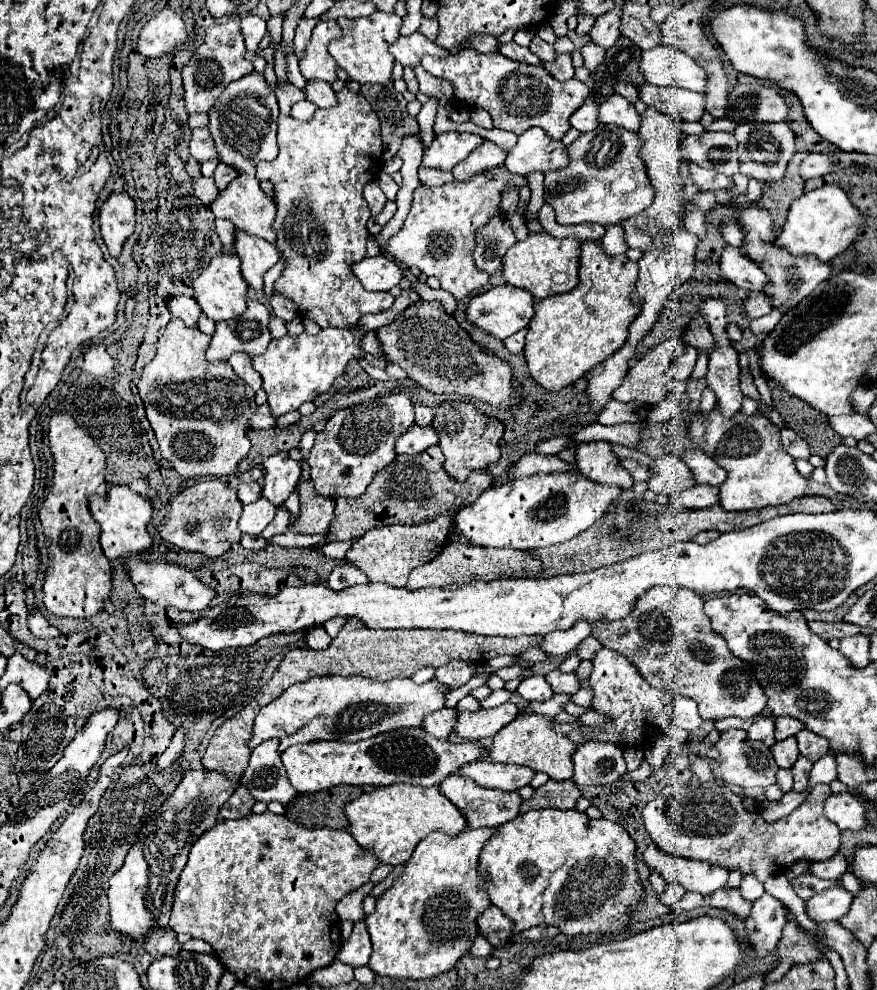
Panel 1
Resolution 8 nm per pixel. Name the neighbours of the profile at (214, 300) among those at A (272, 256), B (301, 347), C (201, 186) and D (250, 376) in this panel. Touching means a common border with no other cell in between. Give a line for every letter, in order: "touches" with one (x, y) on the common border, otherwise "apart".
A: touches (241, 267)
B: apart
C: apart
D: apart

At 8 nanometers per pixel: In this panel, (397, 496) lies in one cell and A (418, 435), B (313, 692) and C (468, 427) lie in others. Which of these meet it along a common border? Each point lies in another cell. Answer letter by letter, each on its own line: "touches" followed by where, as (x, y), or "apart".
A: touches (417, 453)
B: apart
C: touches (451, 475)

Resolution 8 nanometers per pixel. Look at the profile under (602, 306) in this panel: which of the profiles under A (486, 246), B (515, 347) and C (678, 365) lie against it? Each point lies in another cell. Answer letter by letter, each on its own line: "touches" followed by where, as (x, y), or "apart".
A: apart
B: touches (525, 339)
C: apart

